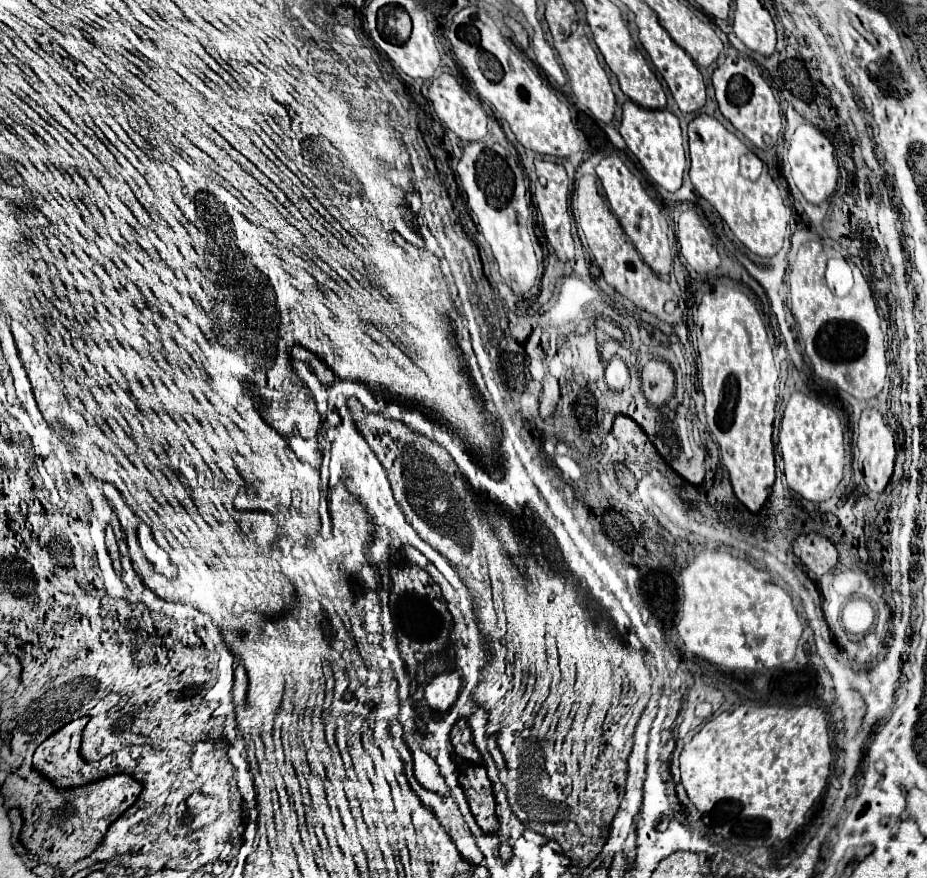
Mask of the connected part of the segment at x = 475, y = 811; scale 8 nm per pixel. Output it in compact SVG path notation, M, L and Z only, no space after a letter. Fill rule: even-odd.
M464 763L460 767L458 781L466 793L470 811L478 823L478 827L486 833L494 833L498 827L498 817L494 813L494 793L492 793L492 783L486 775L486 769L482 765L474 763Z

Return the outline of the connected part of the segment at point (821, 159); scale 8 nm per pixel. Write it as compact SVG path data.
M800 125L788 145L788 163L792 169L792 179L806 201L820 205L824 203L838 185L838 165L834 159L832 143L812 125Z

